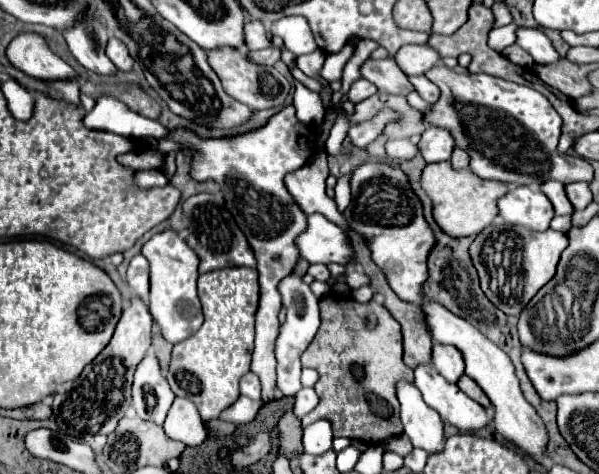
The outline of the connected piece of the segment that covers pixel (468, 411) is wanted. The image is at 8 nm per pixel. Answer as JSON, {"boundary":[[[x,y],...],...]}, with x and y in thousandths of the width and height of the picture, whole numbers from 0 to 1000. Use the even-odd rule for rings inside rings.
{"boundary":[[[721,764],[691,776],[691,810],[705,827],[708,848],[725,861],[741,890],[768,907],[801,907],[821,886],[815,865],[785,844],[761,810],[745,806]]]}

